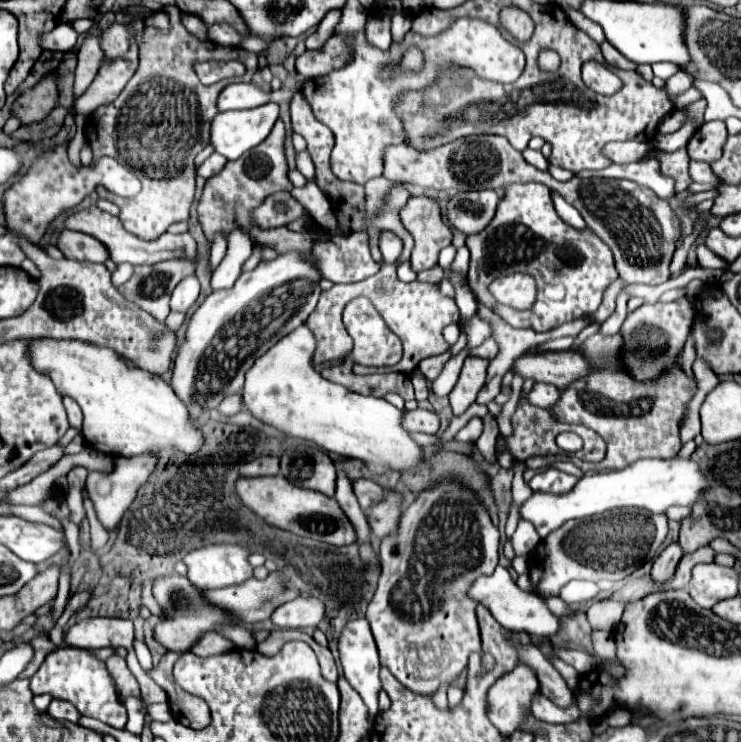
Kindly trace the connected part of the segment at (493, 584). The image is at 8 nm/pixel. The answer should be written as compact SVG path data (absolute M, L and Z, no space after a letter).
M496 566L494 574L492 576L484 576L484 578L478 578L474 582L474 586L470 588L470 596L474 596L480 604L484 604L492 616L508 630L512 632L528 632L528 634L536 634L536 636L548 636L552 638L554 634L560 632L562 628L562 622L558 616L554 616L546 602L534 594L534 592L524 592L516 586L516 582L512 580L510 572L504 568L504 566Z

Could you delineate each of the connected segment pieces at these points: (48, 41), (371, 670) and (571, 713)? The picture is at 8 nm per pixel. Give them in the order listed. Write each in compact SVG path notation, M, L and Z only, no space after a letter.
M59 22L54 30L48 34L48 38L42 38L42 46L48 50L62 50L68 52L76 46L78 33L72 24Z
M366 618L352 620L342 628L340 638L338 638L338 652L340 652L340 662L344 668L346 680L358 690L364 704L368 706L370 720L374 720L378 714L378 694L382 690L382 680L380 680L380 660L378 660L376 644L374 644L374 638L372 638Z
M538 694L534 698L534 706L532 706L532 716L540 722L550 722L550 724L564 724L564 722L574 722L578 718L580 710L574 704L574 710L562 710L558 706L554 706L550 700L546 700L546 696Z

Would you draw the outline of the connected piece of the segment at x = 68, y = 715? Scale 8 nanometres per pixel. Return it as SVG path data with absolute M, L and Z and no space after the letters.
M52 700L50 706L48 706L48 714L54 720L66 720L66 722L72 722L72 724L78 724L78 720L80 720L78 710L66 700Z

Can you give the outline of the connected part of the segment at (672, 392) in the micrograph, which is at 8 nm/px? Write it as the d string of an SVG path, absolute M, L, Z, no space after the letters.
M680 364L662 378L646 384L626 378L626 374L600 370L598 374L590 374L590 378L582 378L582 382L568 386L552 410L558 420L584 424L604 438L608 446L606 456L602 462L590 464L590 470L622 470L638 458L674 458L678 454L682 448L678 438L678 424L694 392L696 380L690 380L680 370Z

